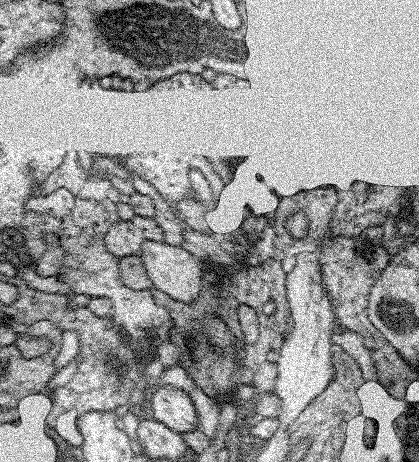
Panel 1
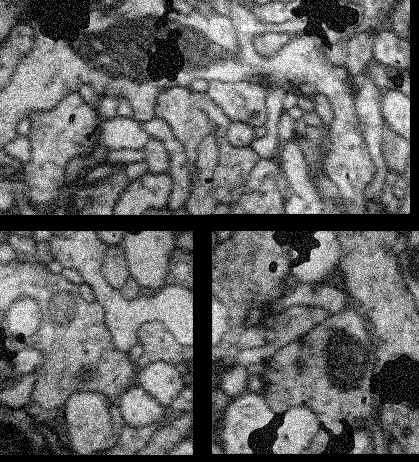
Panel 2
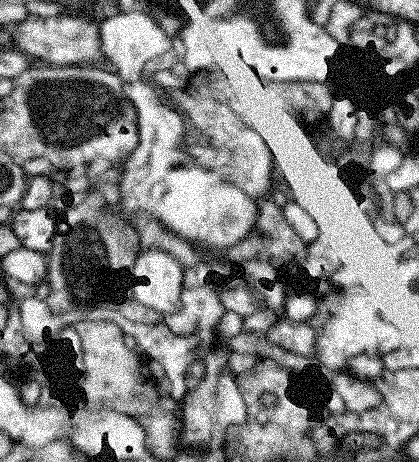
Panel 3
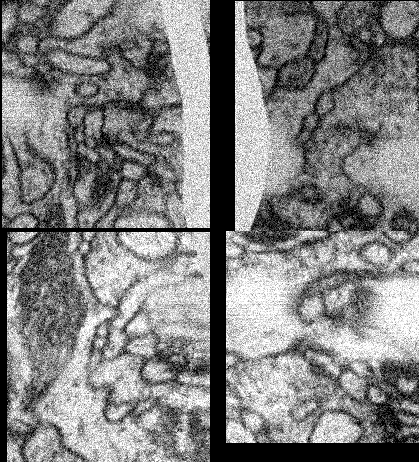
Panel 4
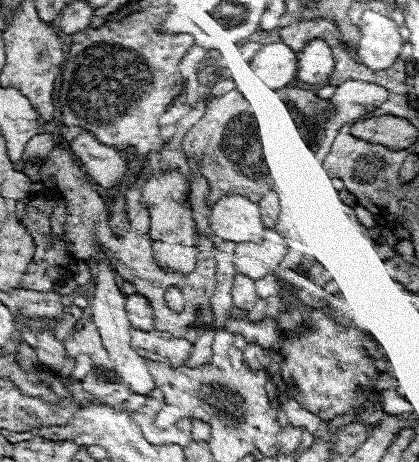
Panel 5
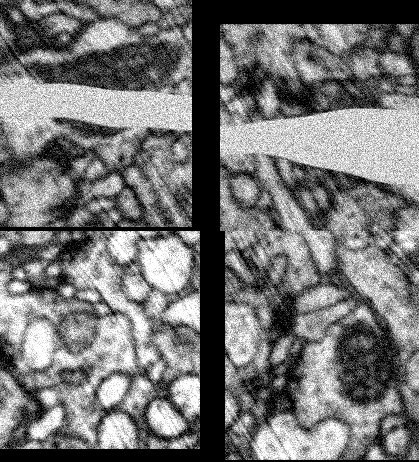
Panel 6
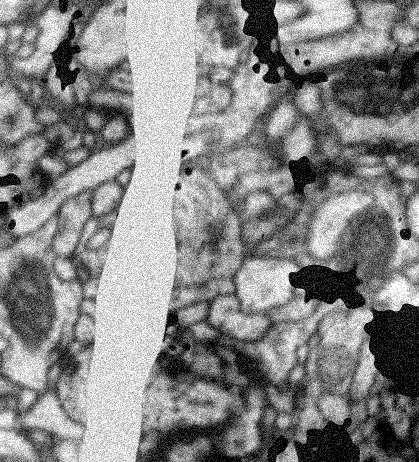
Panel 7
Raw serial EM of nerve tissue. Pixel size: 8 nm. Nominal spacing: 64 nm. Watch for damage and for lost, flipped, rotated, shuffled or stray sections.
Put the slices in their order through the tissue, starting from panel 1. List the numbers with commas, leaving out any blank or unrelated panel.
1, 4, 2, 6, 7, 5, 3

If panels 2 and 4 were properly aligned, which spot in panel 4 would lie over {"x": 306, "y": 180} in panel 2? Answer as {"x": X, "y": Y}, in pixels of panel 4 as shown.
{"x": 148, "y": 124}

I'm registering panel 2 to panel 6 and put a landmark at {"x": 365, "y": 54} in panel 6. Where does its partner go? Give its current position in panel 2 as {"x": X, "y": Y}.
{"x": 360, "y": 34}

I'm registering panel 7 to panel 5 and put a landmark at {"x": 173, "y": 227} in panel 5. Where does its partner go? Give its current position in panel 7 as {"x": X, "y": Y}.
{"x": 233, "y": 228}

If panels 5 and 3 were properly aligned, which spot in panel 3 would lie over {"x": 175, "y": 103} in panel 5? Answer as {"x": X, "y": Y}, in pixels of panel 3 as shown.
{"x": 78, "y": 167}

